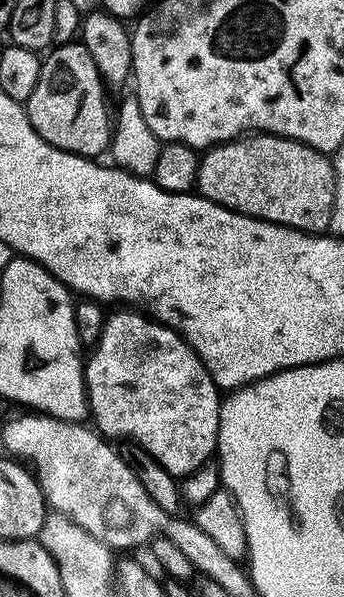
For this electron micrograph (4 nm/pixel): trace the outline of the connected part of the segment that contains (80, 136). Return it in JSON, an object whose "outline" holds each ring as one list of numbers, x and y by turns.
{"outline":[[70,43,56,44,46,56,42,58,43,66,37,79,37,87,33,87,33,95,29,95,25,103,27,118,33,131,37,131,37,135,41,135,45,143,61,151,69,151,78,157,102,158,102,153,104,156,108,152,111,143,113,113,112,110,111,113,107,110,107,101,103,98,105,82,93,63,93,55,89,55,89,51,81,43]]}

